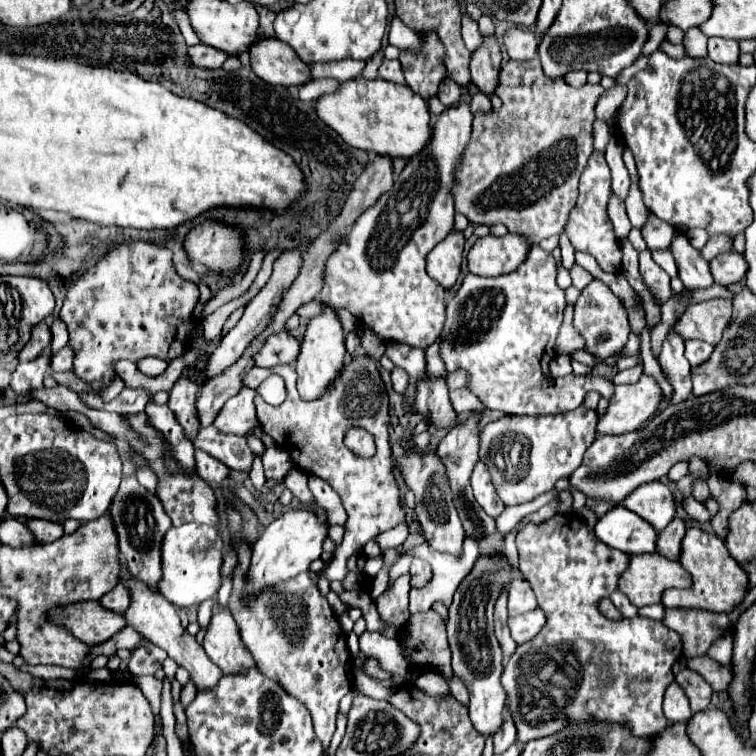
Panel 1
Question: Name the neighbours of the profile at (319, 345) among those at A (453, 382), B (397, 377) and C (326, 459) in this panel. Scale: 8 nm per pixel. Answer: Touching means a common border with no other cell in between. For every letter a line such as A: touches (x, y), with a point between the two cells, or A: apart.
A: apart
B: apart
C: touches (325, 392)

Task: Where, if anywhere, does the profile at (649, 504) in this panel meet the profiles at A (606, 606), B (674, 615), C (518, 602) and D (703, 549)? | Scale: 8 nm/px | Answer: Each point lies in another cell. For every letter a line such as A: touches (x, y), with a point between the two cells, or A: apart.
A: apart
B: apart
C: apart
D: apart

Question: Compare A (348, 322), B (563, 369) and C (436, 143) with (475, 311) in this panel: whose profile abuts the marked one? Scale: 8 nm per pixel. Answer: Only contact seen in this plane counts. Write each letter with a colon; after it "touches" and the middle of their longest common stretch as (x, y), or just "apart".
A: apart
B: touches (552, 375)
C: touches (442, 319)

